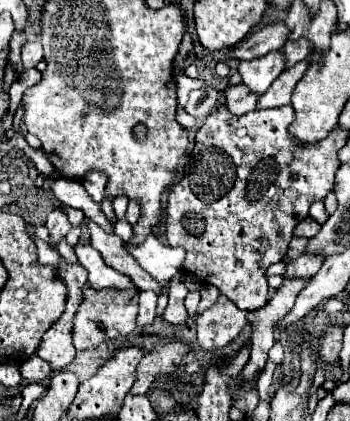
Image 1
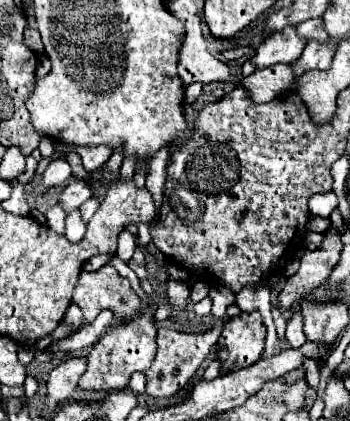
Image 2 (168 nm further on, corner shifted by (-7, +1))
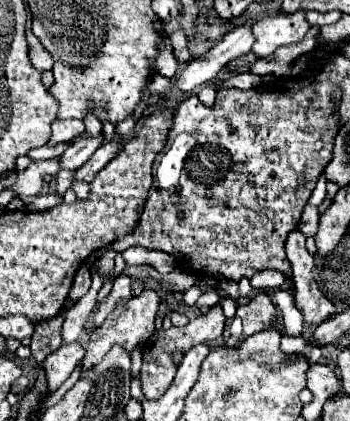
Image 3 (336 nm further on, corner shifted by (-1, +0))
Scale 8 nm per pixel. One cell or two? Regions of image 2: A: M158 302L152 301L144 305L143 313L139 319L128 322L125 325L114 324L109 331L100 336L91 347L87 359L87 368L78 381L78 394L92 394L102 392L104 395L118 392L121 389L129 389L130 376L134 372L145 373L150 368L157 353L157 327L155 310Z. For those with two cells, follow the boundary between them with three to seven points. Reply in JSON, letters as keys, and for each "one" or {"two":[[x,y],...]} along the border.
{"A":"one"}

